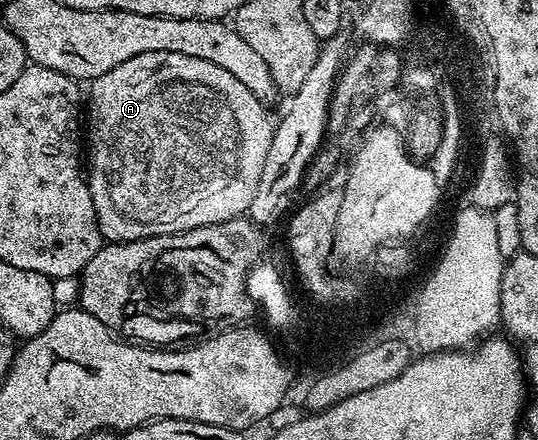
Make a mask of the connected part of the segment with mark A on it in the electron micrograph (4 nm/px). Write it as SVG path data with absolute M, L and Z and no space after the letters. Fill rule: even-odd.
M151 52L140 53L129 61L116 65L111 73L92 80L87 91L87 182L91 201L95 205L95 217L99 221L102 236L110 243L126 243L136 239L146 239L156 235L174 235L180 231L190 231L196 227L206 227L212 223L222 223L228 219L240 219L254 203L259 188L263 161L267 161L267 149L271 149L271 137L275 126L269 120L266 104L258 100L251 90L211 61L198 57L184 56L183 53Z

